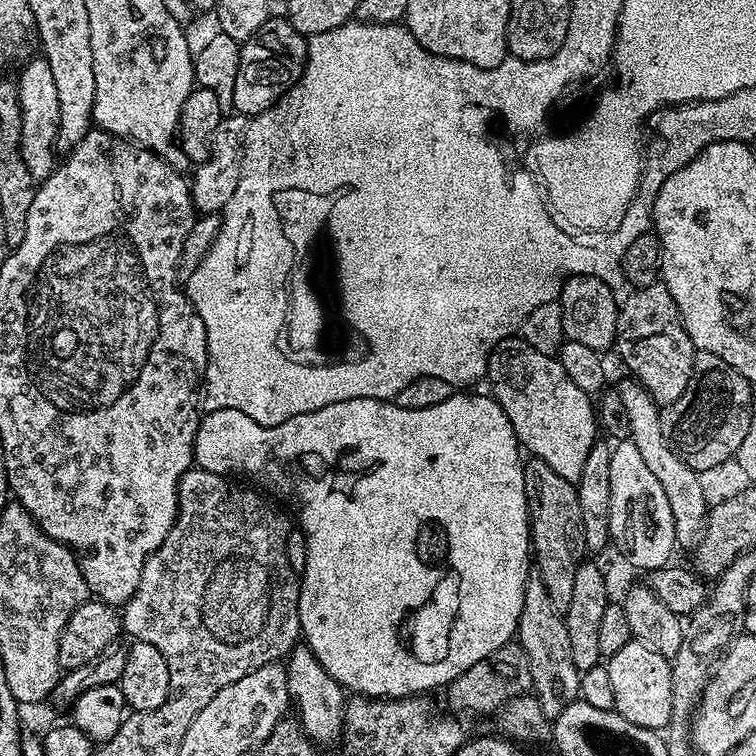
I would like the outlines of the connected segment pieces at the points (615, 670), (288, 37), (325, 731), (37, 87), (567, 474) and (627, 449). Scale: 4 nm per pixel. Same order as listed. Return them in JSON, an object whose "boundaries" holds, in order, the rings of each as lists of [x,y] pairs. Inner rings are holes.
{"boundaries":[[[[634,638],[626,646],[622,646],[618,654],[607,657],[606,667],[614,689],[615,711],[620,712],[626,722],[634,722],[634,726],[667,729],[672,717],[672,666],[669,657],[658,654],[653,648]]],[[[269,18],[240,45],[238,79],[234,81],[233,109],[249,118],[270,110],[299,81],[308,64],[308,41],[287,18]]],[[[300,642],[286,657],[286,682],[288,695],[294,705],[298,723],[304,729],[305,736],[317,745],[335,745],[341,739],[344,730],[344,709],[346,707],[346,692],[338,681],[326,674],[326,666],[314,658],[307,644]]],[[[43,58],[30,61],[18,75],[16,89],[22,110],[22,162],[26,162],[26,170],[30,170],[33,181],[39,182],[46,179],[58,163],[58,89],[50,62]]],[[[519,335],[507,336],[490,354],[486,380],[492,383],[491,395],[510,418],[521,449],[546,462],[562,478],[579,481],[586,454],[598,440],[598,421],[593,397],[570,382],[570,374],[562,370],[559,359],[534,350]]],[[[621,440],[612,448],[610,458],[610,540],[620,547],[620,552],[636,568],[651,570],[663,568],[669,563],[672,551],[677,551],[676,531],[674,530],[674,514],[670,514],[670,502],[666,502],[666,494],[654,473],[646,466],[642,454],[638,454],[638,446],[631,440]]]]}

